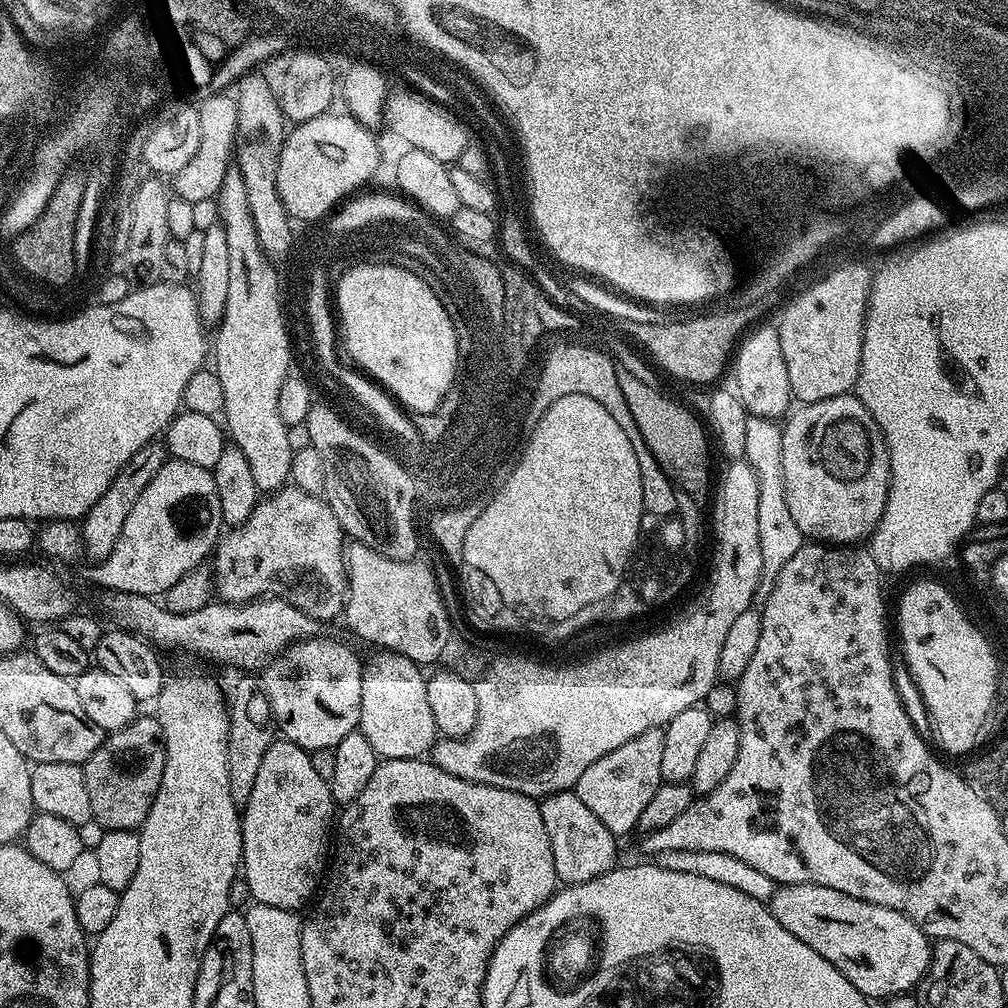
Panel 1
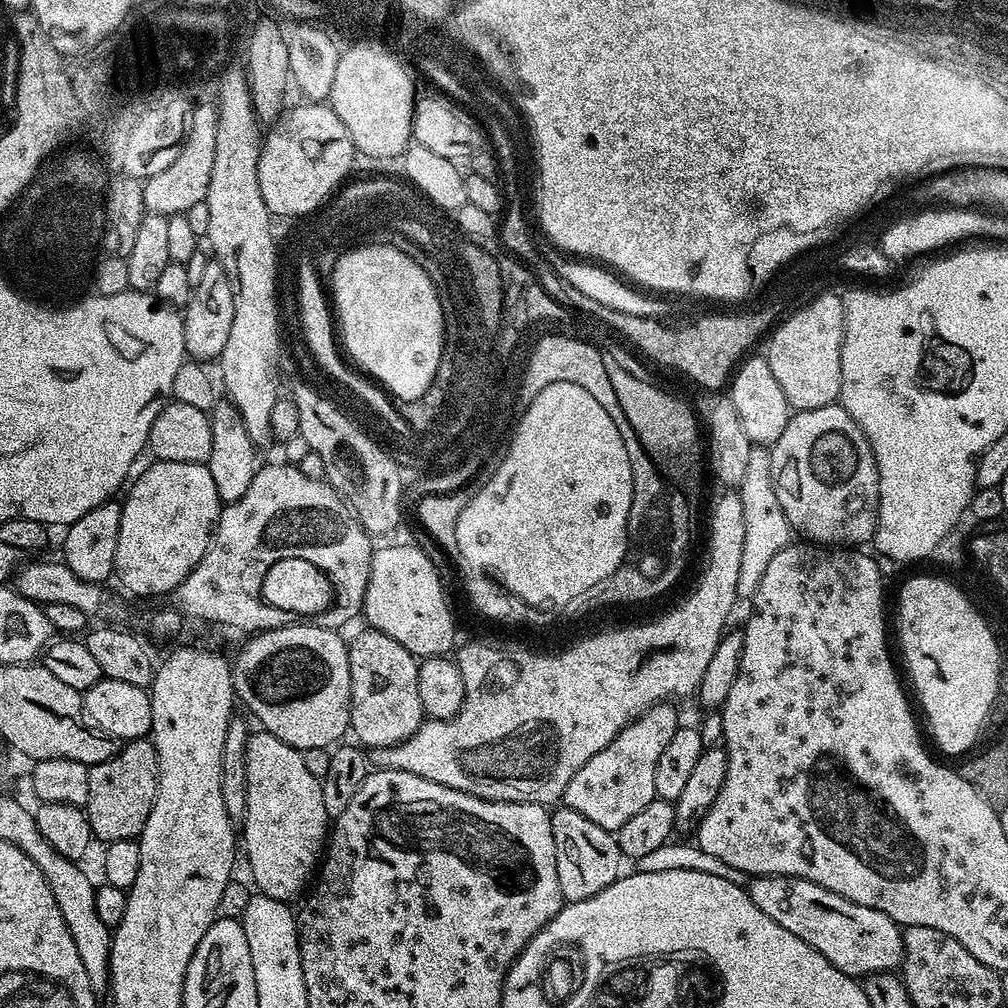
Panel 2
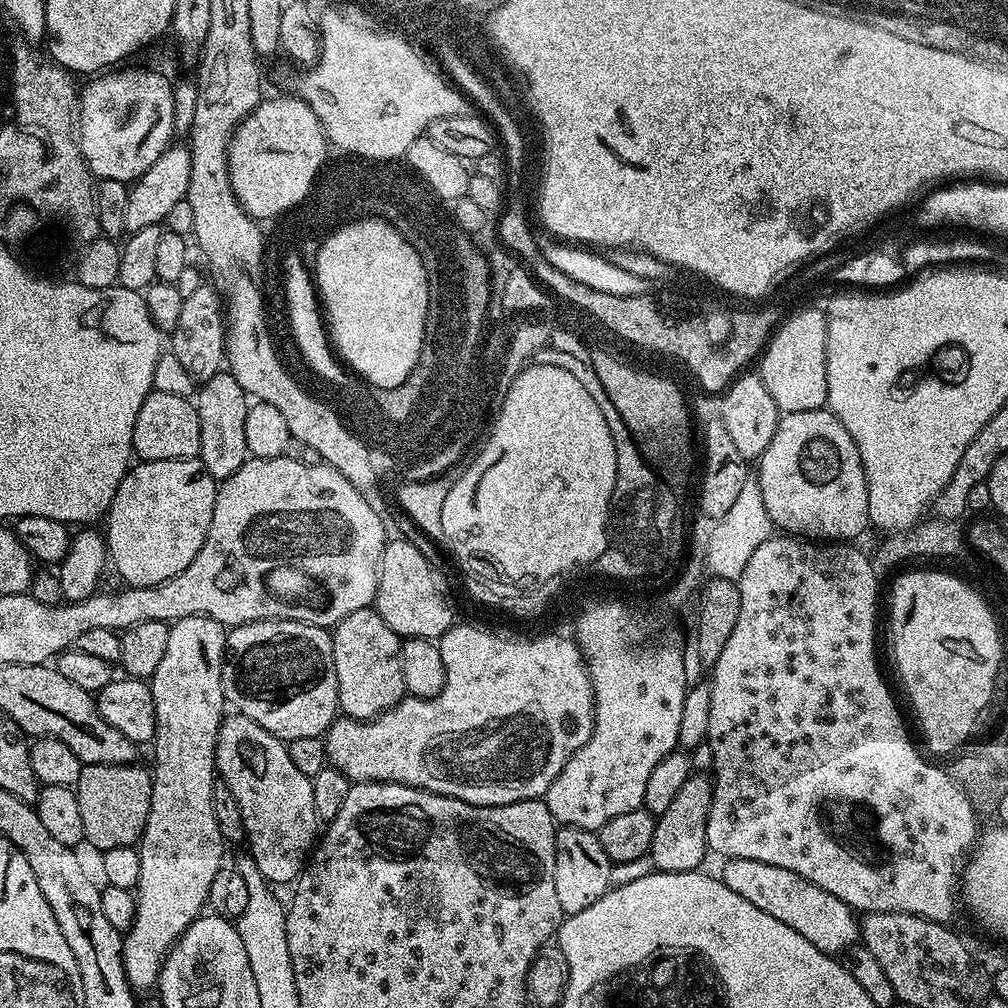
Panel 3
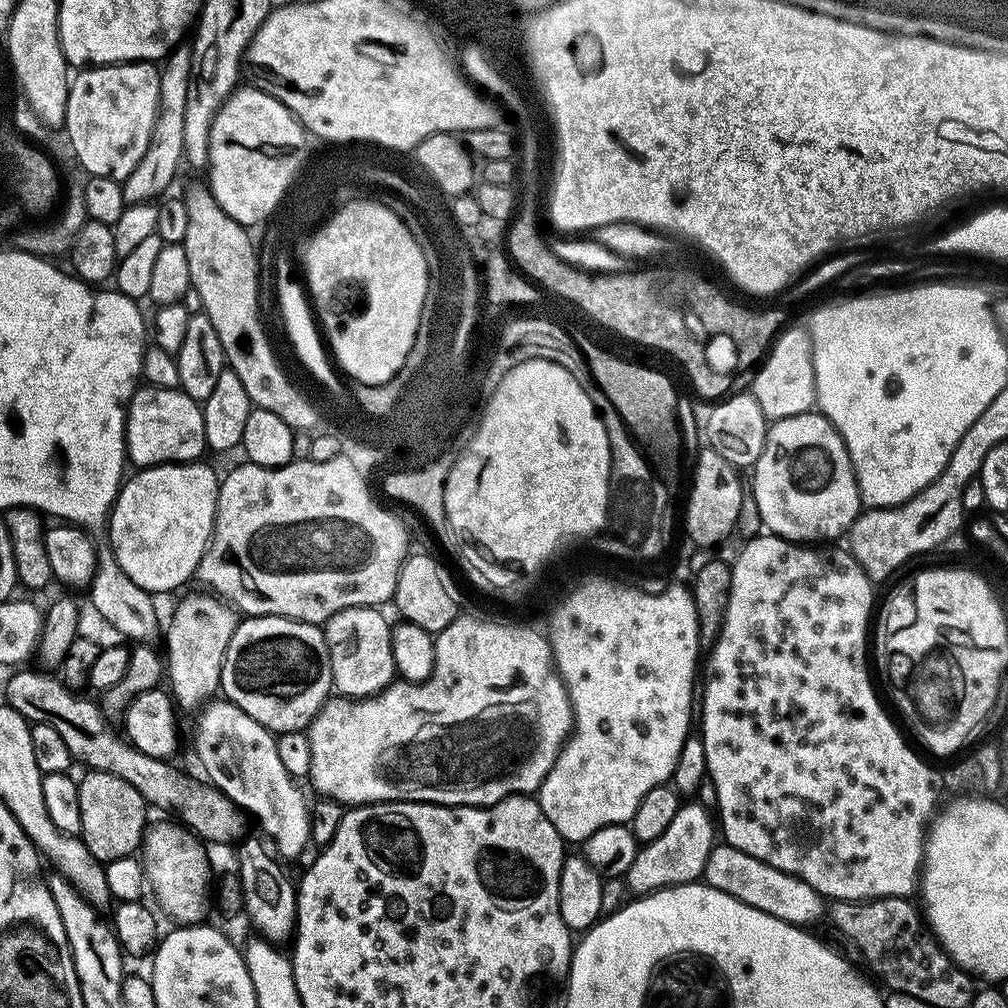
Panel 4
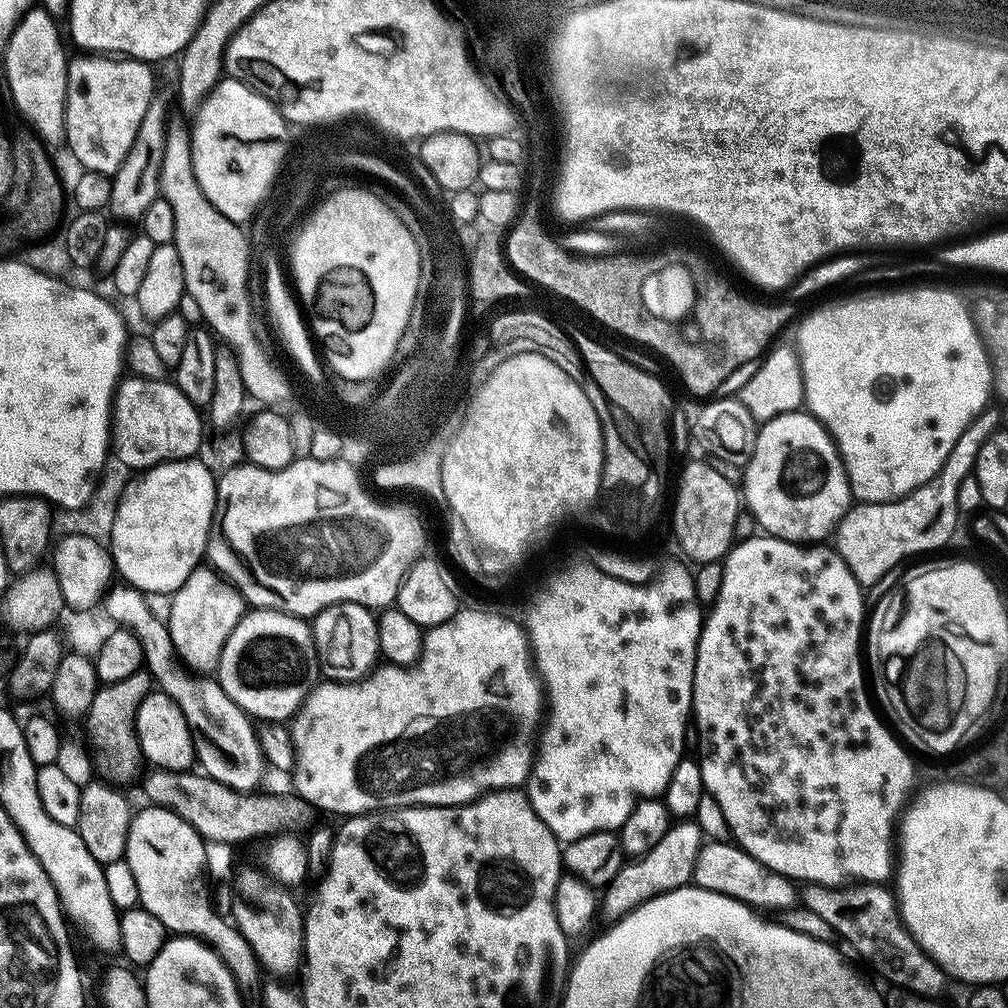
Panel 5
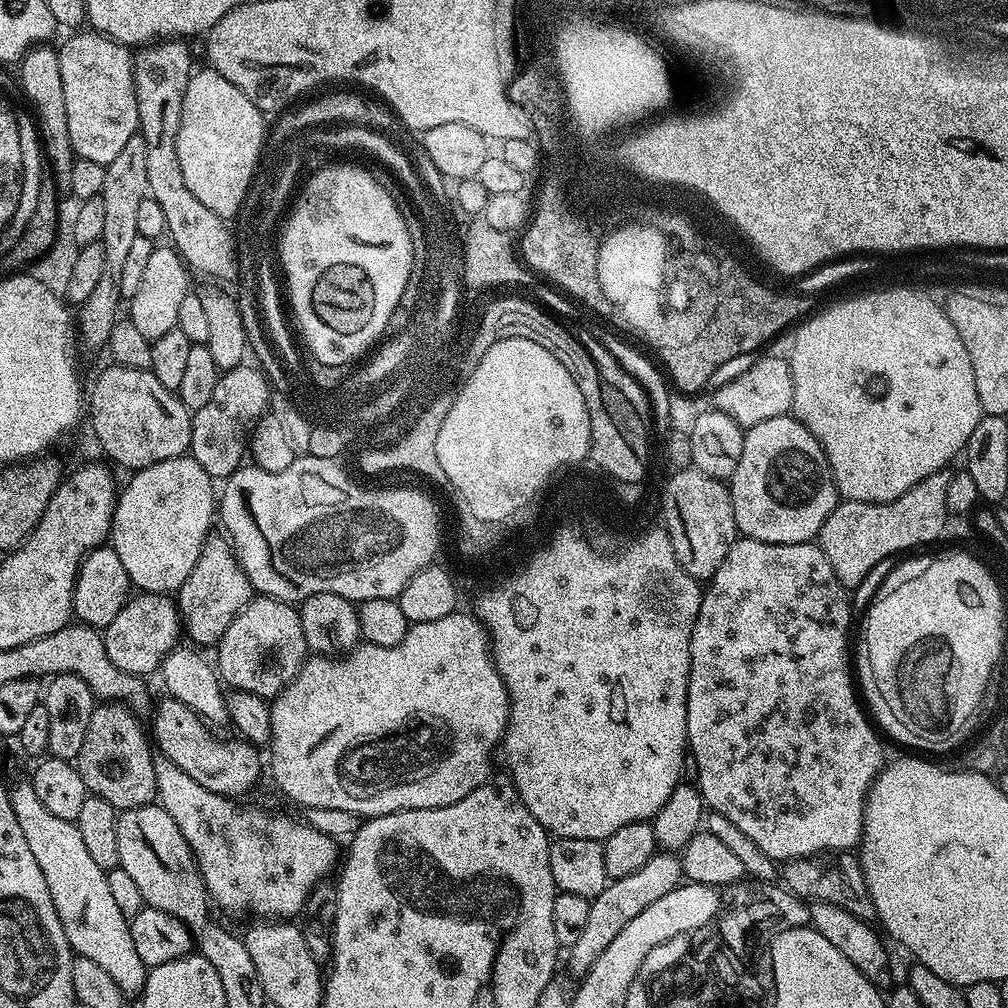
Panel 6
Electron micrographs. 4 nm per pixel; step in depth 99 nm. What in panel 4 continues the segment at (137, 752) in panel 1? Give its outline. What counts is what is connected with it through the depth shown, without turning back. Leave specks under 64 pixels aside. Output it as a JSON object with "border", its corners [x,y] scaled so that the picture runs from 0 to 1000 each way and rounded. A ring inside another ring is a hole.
{"border":[[[87,764],[84,767],[77,774],[77,804],[81,804],[78,830],[85,843],[89,843],[89,847],[100,855],[132,848],[140,840],[148,816],[148,799],[143,797],[141,788],[125,776],[125,772],[117,772],[117,768],[106,765]]]}

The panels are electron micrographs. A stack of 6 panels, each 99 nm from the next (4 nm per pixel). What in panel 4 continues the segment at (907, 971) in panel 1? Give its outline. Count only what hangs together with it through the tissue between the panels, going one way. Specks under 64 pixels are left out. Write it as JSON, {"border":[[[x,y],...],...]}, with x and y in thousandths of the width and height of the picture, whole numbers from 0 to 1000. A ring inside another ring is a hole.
{"border":[[[717,835],[707,836],[704,851],[700,851],[696,873],[708,883],[716,883],[768,911],[780,914],[781,917],[802,919],[798,917],[808,916],[819,905],[818,890],[808,884],[799,873],[793,873],[791,869],[772,863]]]}

